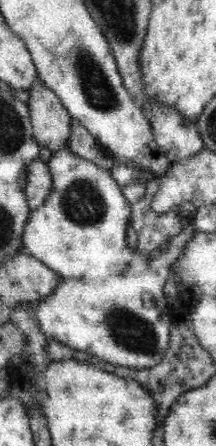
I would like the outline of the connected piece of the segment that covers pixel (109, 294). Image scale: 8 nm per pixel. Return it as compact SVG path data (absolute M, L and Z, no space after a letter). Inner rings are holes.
M191 222L185 224L181 234L171 238L166 252L160 252L159 256L152 259L148 271L117 274L117 276L109 276L107 280L94 279L89 282L85 282L83 278L61 280L47 298L37 301L37 310L35 310L37 325L50 341L57 340L65 346L94 354L97 358L107 360L111 364L130 368L153 368L155 364L161 362L161 358L167 352L171 334L171 320L169 320L169 309L163 286L171 277L173 262L185 252L185 246L195 232Z

